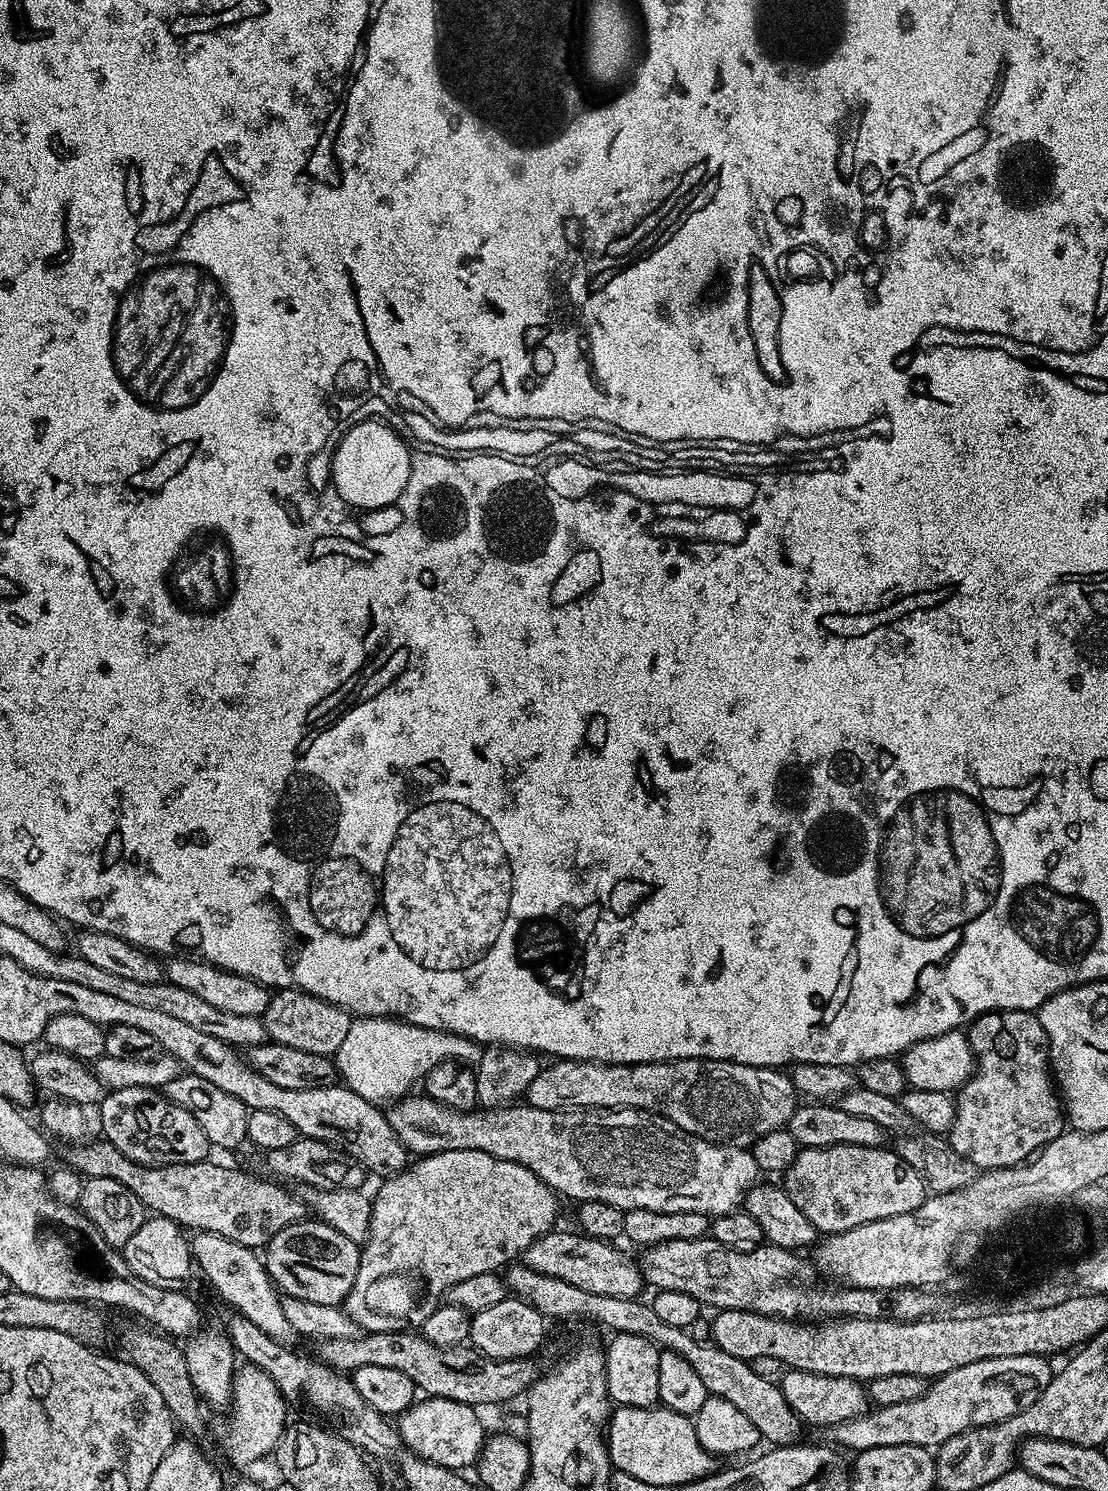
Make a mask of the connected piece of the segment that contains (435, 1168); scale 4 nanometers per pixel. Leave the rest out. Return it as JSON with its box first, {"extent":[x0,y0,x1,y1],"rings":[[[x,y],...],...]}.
{"extent":[342,1150,557,1333],"rings":[[[446,1150],[445,1152],[421,1155],[417,1160],[420,1160],[417,1164],[416,1161],[409,1163],[404,1171],[387,1177],[381,1183],[384,1185],[377,1190],[376,1196],[374,1192],[371,1197],[372,1213],[370,1214],[368,1238],[360,1249],[360,1265],[358,1266],[358,1274],[354,1278],[354,1286],[342,1305],[348,1317],[365,1333],[403,1332],[419,1329],[426,1322],[429,1314],[438,1307],[438,1301],[441,1297],[448,1293],[454,1285],[458,1282],[466,1282],[466,1278],[474,1278],[474,1274],[495,1272],[511,1265],[517,1258],[523,1257],[525,1250],[535,1240],[553,1231],[555,1225],[552,1223],[556,1220],[557,1193],[553,1192],[546,1182],[538,1179],[529,1168],[518,1162],[506,1162],[502,1158],[494,1158],[490,1154],[486,1154],[482,1150]]]}

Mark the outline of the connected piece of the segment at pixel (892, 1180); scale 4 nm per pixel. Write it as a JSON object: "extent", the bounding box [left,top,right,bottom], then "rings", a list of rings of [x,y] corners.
{"extent":[782,1144,926,1234],"rings":[[[843,1144],[829,1148],[800,1148],[796,1153],[794,1162],[790,1162],[790,1166],[782,1173],[782,1180],[784,1180],[782,1181],[784,1193],[788,1195],[790,1202],[794,1202],[794,1206],[798,1206],[798,1210],[802,1210],[802,1214],[806,1214],[806,1218],[810,1218],[810,1222],[820,1234],[845,1232],[854,1226],[862,1226],[866,1222],[878,1222],[882,1218],[894,1218],[898,1214],[910,1214],[910,1210],[918,1210],[918,1206],[922,1206],[922,1202],[926,1199],[926,1185],[923,1176],[918,1170],[914,1170],[914,1166],[910,1166],[910,1162],[903,1160],[899,1152],[888,1146],[875,1148],[874,1146],[846,1146]]]}

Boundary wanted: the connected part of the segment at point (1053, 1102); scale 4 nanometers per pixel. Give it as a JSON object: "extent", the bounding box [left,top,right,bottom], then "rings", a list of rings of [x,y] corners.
{"extent":[946,1011,1066,1170],"rings":[[[1035,1011],[984,1012],[967,1025],[966,1035],[976,1056],[976,1071],[955,1093],[956,1113],[946,1139],[962,1158],[974,1162],[977,1170],[1013,1168],[1039,1153],[1066,1128],[1066,1113],[1050,1071],[1046,1030],[1042,1030],[1042,1022]]]}

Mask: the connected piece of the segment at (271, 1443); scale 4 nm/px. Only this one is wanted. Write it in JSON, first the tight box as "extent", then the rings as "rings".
{"extent":[224,1363,288,1468],"rings":[[[249,1363],[237,1367],[232,1377],[232,1417],[228,1420],[228,1433],[224,1436],[224,1452],[238,1467],[244,1468],[263,1456],[271,1457],[275,1453],[286,1431],[284,1419],[288,1416],[288,1408],[284,1402],[286,1396],[280,1392],[270,1374]]]}

